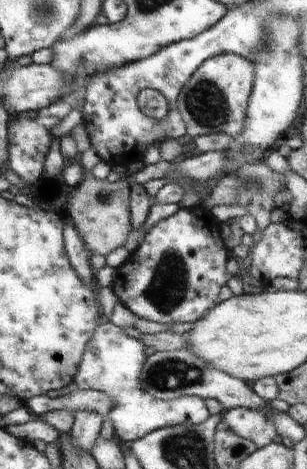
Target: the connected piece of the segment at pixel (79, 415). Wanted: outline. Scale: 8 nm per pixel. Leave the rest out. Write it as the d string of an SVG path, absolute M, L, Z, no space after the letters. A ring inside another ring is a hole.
M76 411L74 423L70 427L70 437L72 443L84 451L91 453L92 445L98 441L103 424L103 417L94 411Z

